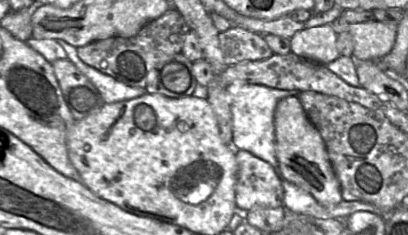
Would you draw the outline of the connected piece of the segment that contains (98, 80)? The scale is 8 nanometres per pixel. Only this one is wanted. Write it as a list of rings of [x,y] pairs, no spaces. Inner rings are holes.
[[[57,40],[67,53],[76,68],[85,75],[99,91],[104,103],[115,103],[123,100],[140,97],[147,93],[144,88],[130,87],[113,77],[106,75],[85,64],[77,55],[77,48],[63,40]]]

